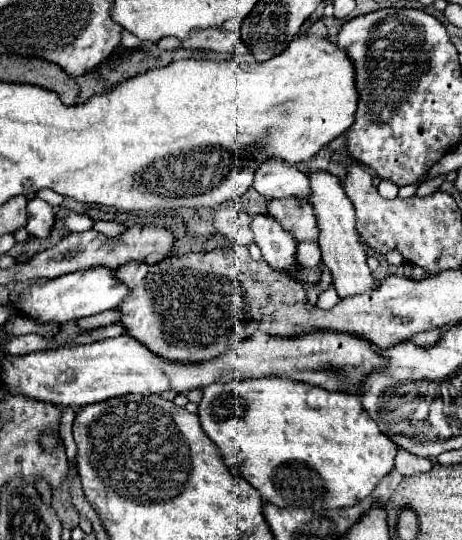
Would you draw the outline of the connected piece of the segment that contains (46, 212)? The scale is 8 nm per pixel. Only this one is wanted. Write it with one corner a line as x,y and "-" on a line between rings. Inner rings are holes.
31,198
27,204
27,232
37,238
47,238
53,226
55,214
49,202
41,198

